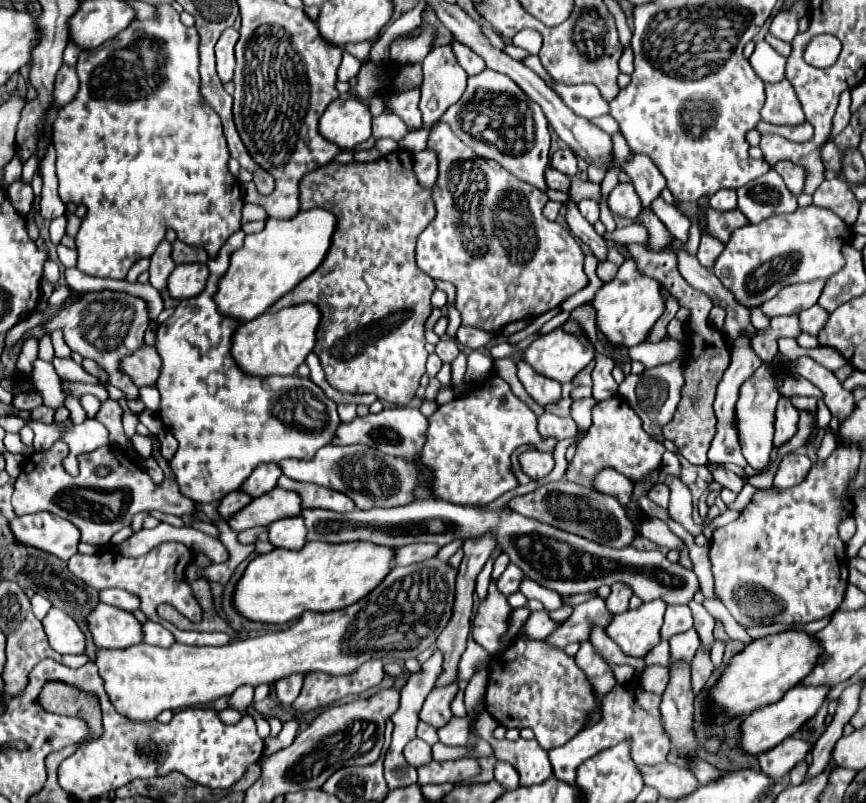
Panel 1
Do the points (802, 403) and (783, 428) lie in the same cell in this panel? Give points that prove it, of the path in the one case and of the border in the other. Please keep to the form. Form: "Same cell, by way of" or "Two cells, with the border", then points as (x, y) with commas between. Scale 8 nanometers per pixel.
Two cells, with the border (789, 396), (790, 403), (799, 412)

